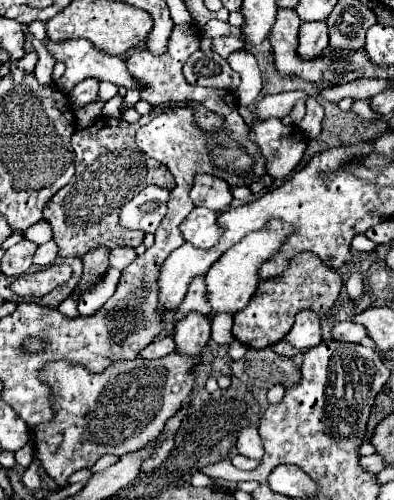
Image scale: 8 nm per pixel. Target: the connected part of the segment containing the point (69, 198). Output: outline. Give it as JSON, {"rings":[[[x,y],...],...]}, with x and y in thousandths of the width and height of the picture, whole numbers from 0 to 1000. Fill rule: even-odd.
{"rings":[[[249,236],[228,256],[198,260],[183,272],[183,296],[193,304],[193,328],[198,344],[188,348],[188,360],[168,376],[152,376],[147,388],[132,392],[127,408],[117,408],[107,436],[132,452],[137,484],[152,496],[152,512],[213,512],[223,500],[244,492],[330,492],[345,496],[365,480],[365,464],[310,456],[299,444],[305,416],[345,392],[355,380],[365,380],[381,368],[396,368],[406,376],[442,376],[442,352],[411,332],[406,324],[376,316],[360,304],[345,300],[340,268],[350,260],[350,248],[325,248],[310,236]],[[218,284],[244,304],[218,304]]]}

